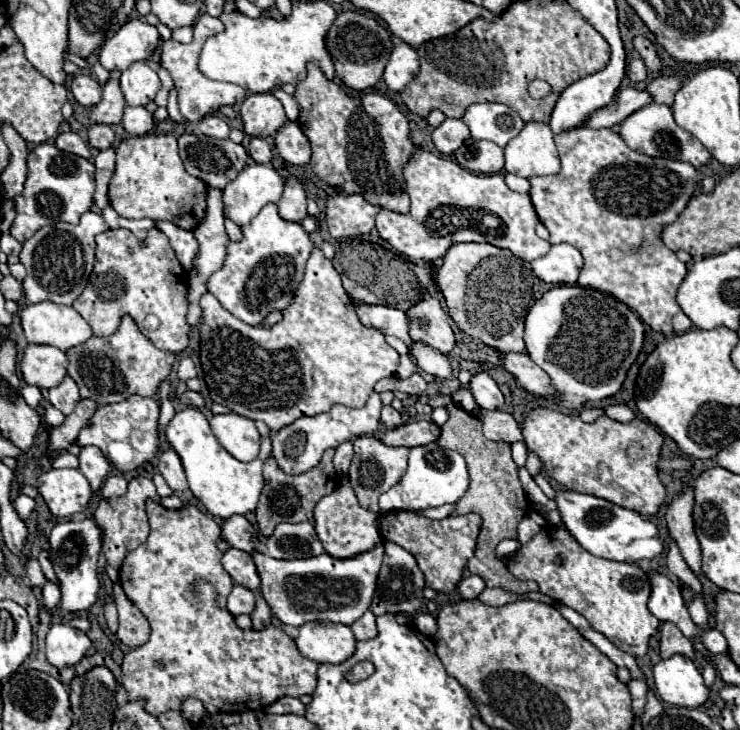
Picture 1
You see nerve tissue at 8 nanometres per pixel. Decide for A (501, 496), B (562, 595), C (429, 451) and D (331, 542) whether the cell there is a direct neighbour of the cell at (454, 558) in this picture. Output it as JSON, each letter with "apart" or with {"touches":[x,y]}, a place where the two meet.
{"A":{"touches":[478,532]},"B":"apart","C":{"touches":[398,511]},"D":{"touches":[379,528]}}

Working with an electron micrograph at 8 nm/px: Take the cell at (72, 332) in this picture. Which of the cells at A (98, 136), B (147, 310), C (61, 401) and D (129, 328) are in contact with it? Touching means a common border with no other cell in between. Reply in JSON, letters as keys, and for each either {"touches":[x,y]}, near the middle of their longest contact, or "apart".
{"A":"apart","B":{"touches":[83,318]},"C":"apart","D":{"touches":[80,343]}}

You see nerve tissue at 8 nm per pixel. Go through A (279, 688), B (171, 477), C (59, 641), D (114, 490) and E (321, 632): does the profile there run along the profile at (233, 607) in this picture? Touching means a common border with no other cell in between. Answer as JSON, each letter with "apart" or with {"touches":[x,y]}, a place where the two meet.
{"A":{"touches":[226,603]},"B":"apart","C":"apart","D":"apart","E":"apart"}

